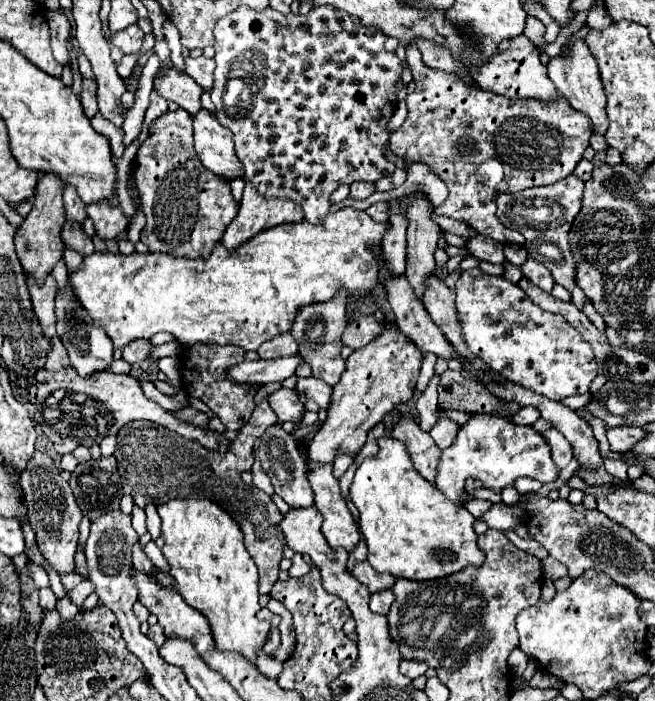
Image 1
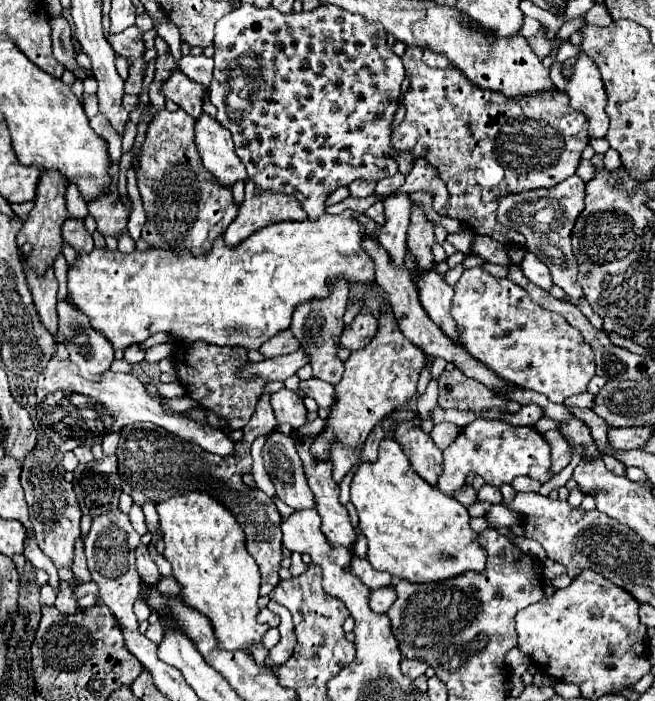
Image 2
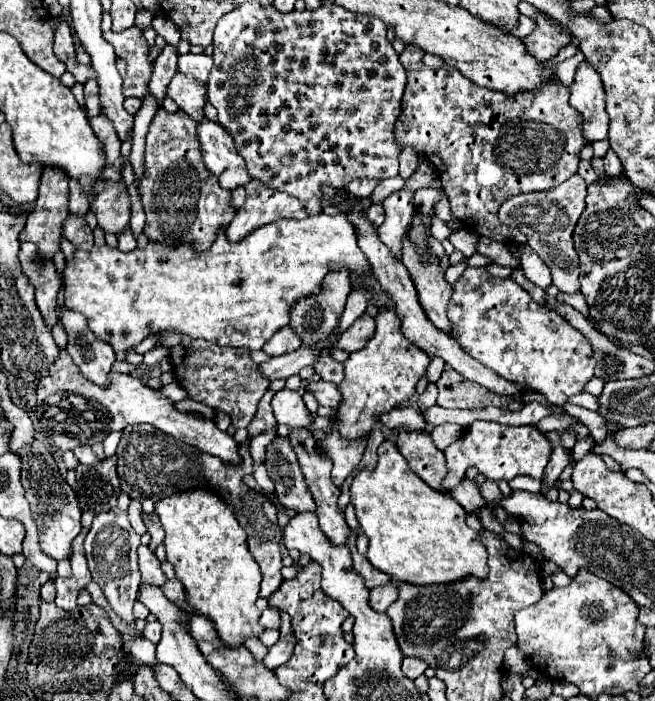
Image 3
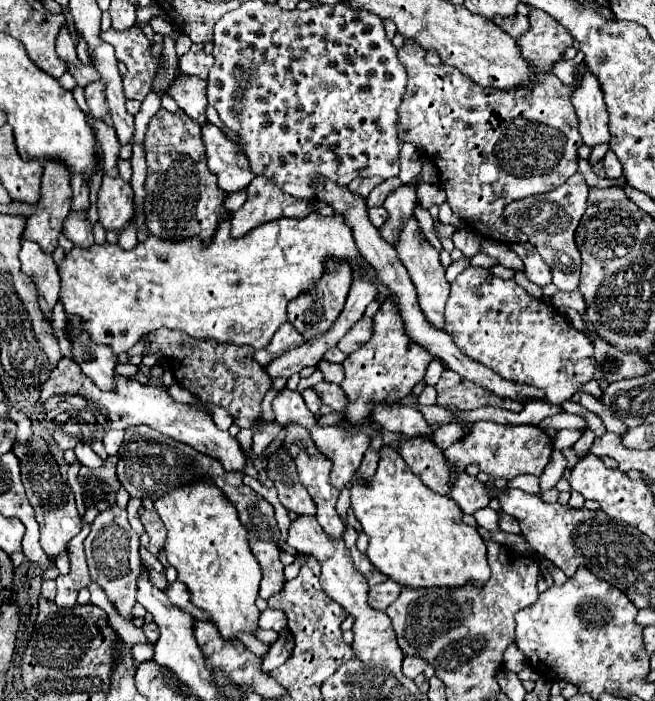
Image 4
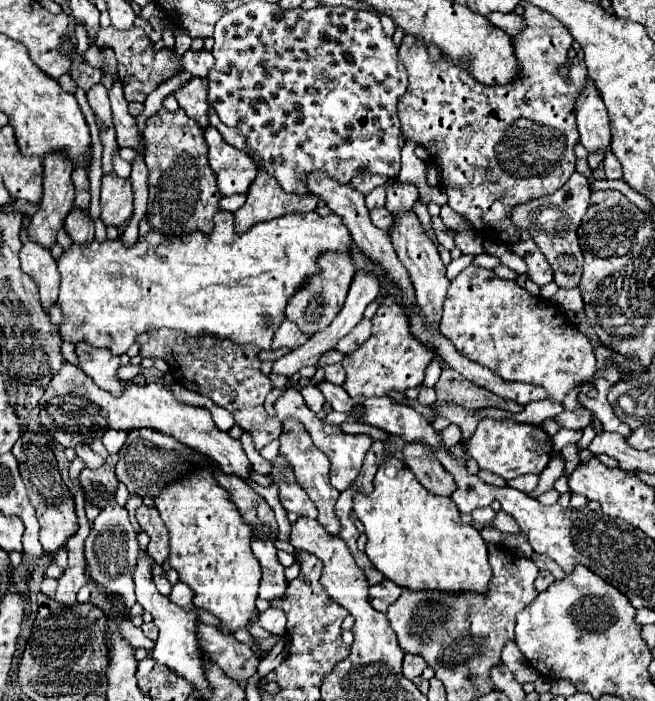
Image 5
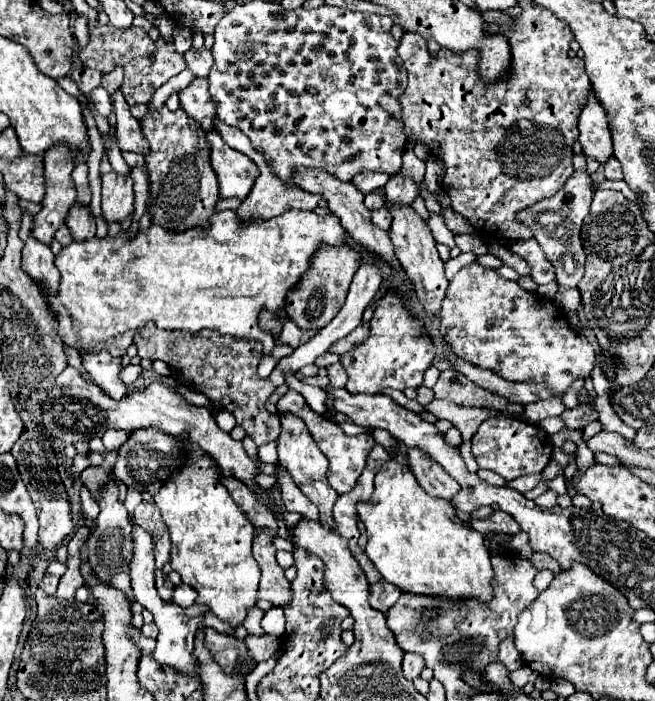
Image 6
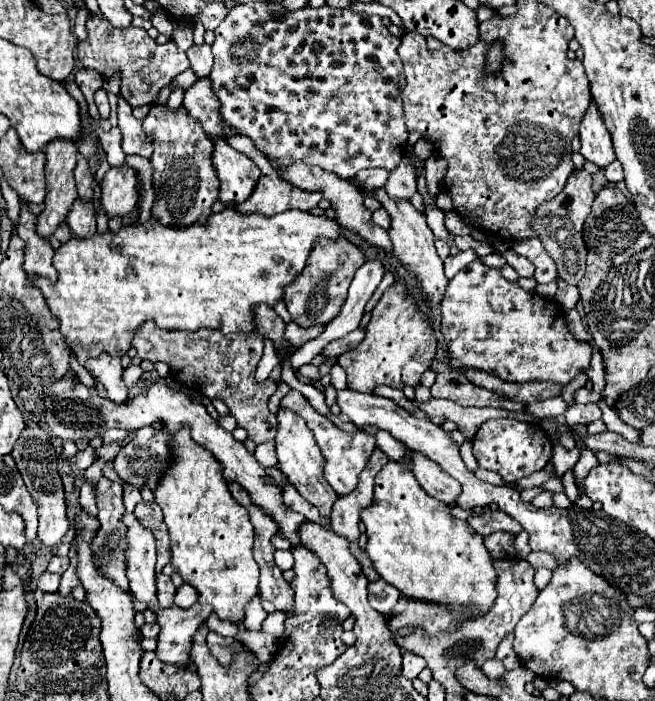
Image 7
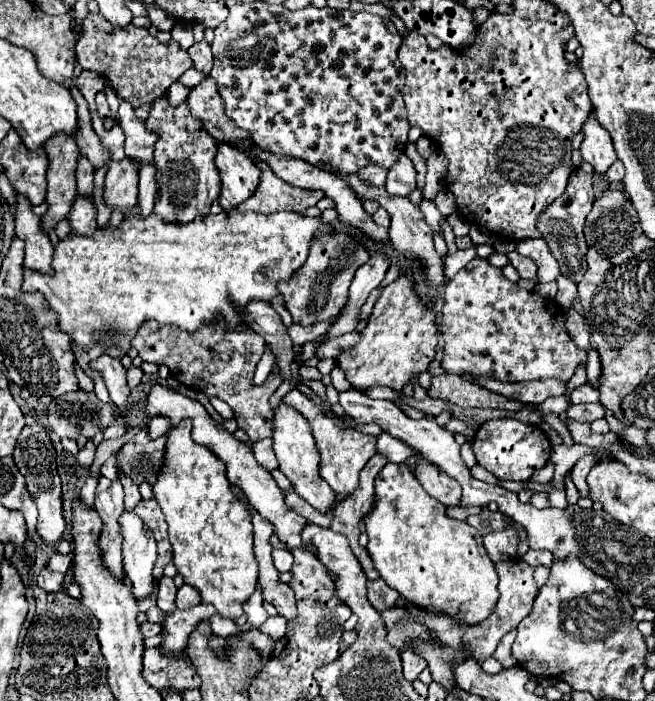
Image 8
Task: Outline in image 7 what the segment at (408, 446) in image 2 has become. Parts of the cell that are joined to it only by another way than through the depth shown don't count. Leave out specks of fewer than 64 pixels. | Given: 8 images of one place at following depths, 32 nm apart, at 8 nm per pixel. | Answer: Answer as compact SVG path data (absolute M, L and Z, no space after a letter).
M412 452L412 462L412 472L420 486L436 500L454 506L456 498L460 496L460 484L452 476L448 476L436 462L420 456L420 452Z

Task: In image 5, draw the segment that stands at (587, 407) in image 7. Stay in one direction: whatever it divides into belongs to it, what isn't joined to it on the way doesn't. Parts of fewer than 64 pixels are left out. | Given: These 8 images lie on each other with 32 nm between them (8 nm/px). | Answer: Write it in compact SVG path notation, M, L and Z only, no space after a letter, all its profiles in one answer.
M580 408L574 412L564 410L560 416L556 416L556 420L562 424L562 428L570 428L570 430L584 430L590 422L592 422L594 414L588 408Z

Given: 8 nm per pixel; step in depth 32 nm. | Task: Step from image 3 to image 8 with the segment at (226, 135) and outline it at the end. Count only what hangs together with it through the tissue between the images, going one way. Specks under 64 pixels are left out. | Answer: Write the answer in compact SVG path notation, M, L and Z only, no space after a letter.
M228 144L218 146L216 164L222 178L222 192L218 202L224 210L232 210L248 200L248 196L252 196L260 184L260 168L246 154Z

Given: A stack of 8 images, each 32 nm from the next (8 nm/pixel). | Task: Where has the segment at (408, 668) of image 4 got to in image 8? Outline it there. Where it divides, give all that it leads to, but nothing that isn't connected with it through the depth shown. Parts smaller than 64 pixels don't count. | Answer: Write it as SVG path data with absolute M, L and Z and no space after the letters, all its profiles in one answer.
M412 650L410 652L402 652L402 668L404 668L404 678L408 682L414 682L418 678L418 674L426 668L426 660L418 654L414 654Z

